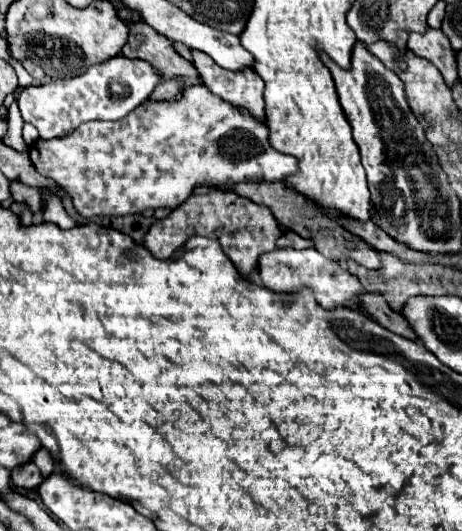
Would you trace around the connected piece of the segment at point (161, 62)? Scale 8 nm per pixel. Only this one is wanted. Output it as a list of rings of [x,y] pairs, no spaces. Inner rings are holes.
[[[129,21],[127,25],[129,25],[129,39],[121,49],[125,57],[151,61],[151,65],[159,69],[163,79],[181,75],[185,77],[185,87],[201,83],[193,65],[185,61],[179,53],[175,53],[173,43],[167,37],[161,37],[145,21]]]

